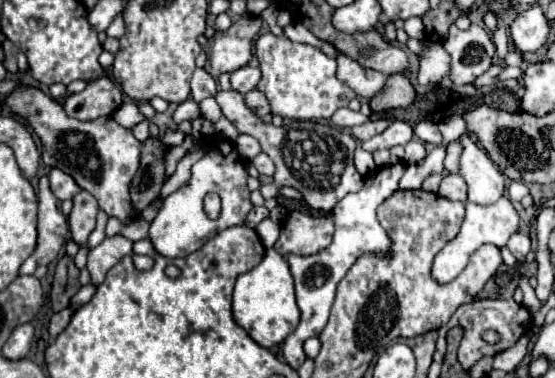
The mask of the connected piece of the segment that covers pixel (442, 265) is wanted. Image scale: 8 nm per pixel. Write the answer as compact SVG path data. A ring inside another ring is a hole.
M500 197L496 203L492 205L478 205L478 203L472 203L472 201L466 201L464 203L466 207L466 217L464 217L464 223L462 223L462 229L458 233L456 239L452 239L438 255L436 255L436 261L434 261L434 267L432 267L432 275L436 277L436 281L440 283L448 283L452 281L462 269L464 265L468 263L468 257L484 243L492 243L496 247L504 247L508 237L512 233L518 231L518 213L514 211L512 203L506 199L506 197Z

